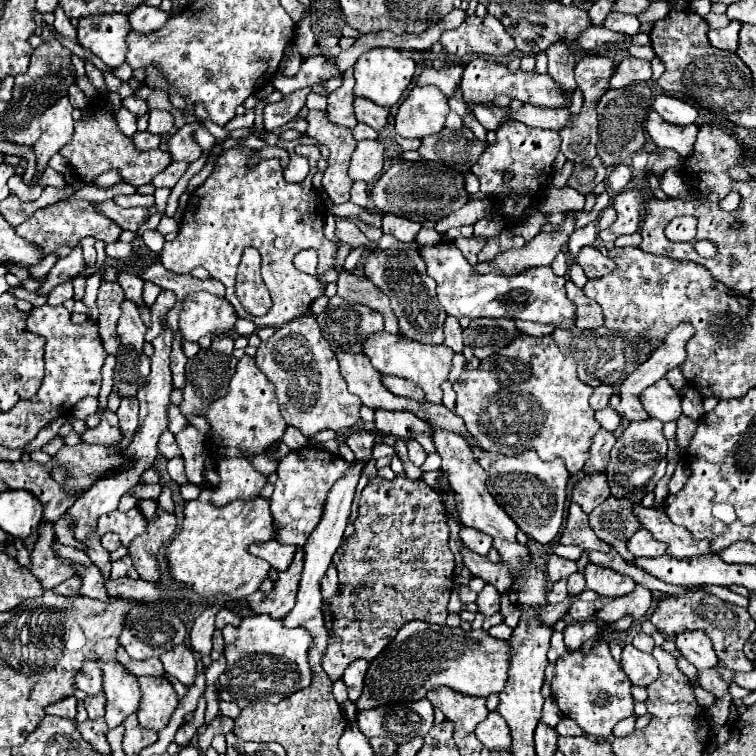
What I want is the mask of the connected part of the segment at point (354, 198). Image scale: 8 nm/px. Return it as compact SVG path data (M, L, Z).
M354 181L350 195L350 201L362 207L365 207L370 201L367 184L363 181Z

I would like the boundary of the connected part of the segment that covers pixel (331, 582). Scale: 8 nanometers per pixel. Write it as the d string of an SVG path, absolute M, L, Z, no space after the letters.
M330 565L328 567L328 573L324 575L322 579L322 597L324 599L330 599L330 597L336 597L336 593L340 593L340 583L338 583L338 573L336 573L336 567Z

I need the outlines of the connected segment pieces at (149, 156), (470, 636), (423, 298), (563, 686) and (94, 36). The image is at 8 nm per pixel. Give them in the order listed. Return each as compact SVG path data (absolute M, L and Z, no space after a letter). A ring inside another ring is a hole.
M98 95L90 103L90 111L92 111L92 119L88 121L78 119L74 139L64 149L60 149L60 153L70 161L72 171L78 179L90 183L100 173L108 169L118 169L124 181L132 183L134 187L140 187L144 183L150 183L156 173L160 173L164 167L172 163L172 155L168 151L162 151L162 149L138 151L132 143L132 137L126 137L122 131L118 131L114 117L104 111L104 95Z
M410 621L370 663L356 709L374 709L396 701L420 701L428 695L428 691L438 687L450 687L464 695L488 697L490 693L500 693L504 689L506 671L508 645L506 641L490 637L488 631L462 631L462 627Z
M394 245L382 253L370 253L366 257L366 277L372 279L372 283L390 297L392 309L400 323L400 333L404 337L410 337L420 343L440 345L444 341L442 325L446 319L444 307L436 299L436 281L428 277L426 265L418 255L418 247L410 245Z
M600 641L586 657L578 651L570 651L556 661L552 697L566 717L574 719L586 735L594 737L612 735L614 725L634 713L632 683L624 669L620 669L620 663L610 655L610 645L606 641Z
M100 13L96 17L80 17L76 29L78 29L80 45L84 45L98 59L102 59L104 65L120 67L126 61L126 53L128 53L126 37L130 33L130 25L128 25L128 17L124 13Z

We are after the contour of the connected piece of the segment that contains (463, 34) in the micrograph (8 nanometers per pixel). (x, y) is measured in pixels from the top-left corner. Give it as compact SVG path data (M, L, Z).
M492 15L466 17L460 27L444 31L440 43L444 45L444 55L458 61L466 55L508 55L514 51L512 37Z

